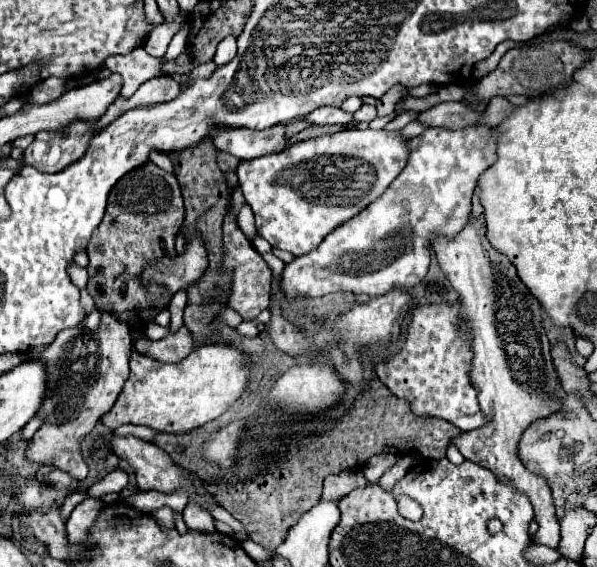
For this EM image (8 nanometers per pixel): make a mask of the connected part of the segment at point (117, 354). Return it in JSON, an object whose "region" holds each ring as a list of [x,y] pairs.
{"region":[[[102,311],[102,321],[96,331],[64,329],[42,353],[36,357],[24,357],[24,361],[40,359],[40,363],[48,363],[48,395],[44,395],[44,403],[36,413],[44,423],[26,449],[26,459],[30,463],[58,467],[80,481],[88,477],[88,465],[80,453],[80,441],[116,403],[128,379],[130,349],[132,337],[128,327],[124,327],[112,311]]]}

